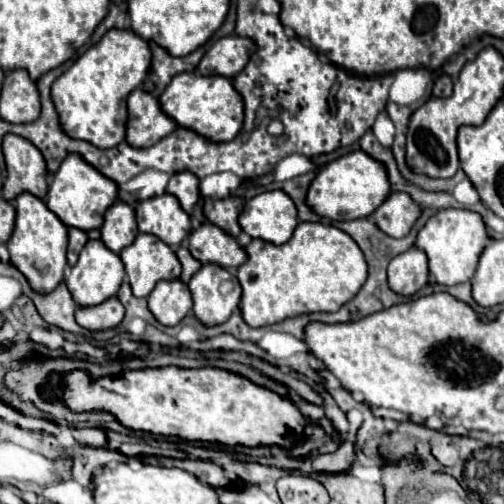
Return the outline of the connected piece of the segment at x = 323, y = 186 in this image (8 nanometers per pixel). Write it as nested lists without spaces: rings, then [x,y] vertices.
[[[351,151],[347,155],[333,159],[331,163],[327,163],[317,171],[315,179],[307,189],[305,203],[319,217],[331,221],[349,221],[349,219],[361,219],[371,215],[389,193],[391,189],[389,189],[385,167],[363,151]]]

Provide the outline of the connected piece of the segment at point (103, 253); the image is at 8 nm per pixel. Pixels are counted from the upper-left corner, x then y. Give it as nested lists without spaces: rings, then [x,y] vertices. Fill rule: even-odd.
[[[87,241],[87,245],[83,247],[83,251],[79,255],[79,261],[69,269],[65,285],[67,285],[75,305],[93,307],[93,305],[107,301],[109,297],[115,297],[123,283],[123,277],[125,277],[125,269],[123,269],[119,255],[109,251],[101,241]]]

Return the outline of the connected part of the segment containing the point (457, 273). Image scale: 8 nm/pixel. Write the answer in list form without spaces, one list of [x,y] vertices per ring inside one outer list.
[[[441,209],[429,219],[415,237],[415,247],[425,251],[429,261],[429,275],[439,285],[459,285],[473,277],[479,255],[487,245],[489,237],[485,233],[485,225],[481,215],[467,209]]]

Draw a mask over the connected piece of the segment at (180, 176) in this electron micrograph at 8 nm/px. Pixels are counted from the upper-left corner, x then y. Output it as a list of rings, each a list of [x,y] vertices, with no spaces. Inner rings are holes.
[[[181,171],[171,175],[169,185],[167,185],[167,193],[171,193],[173,197],[179,199],[183,211],[191,211],[193,205],[199,199],[199,179],[195,175],[191,175],[189,171]]]

